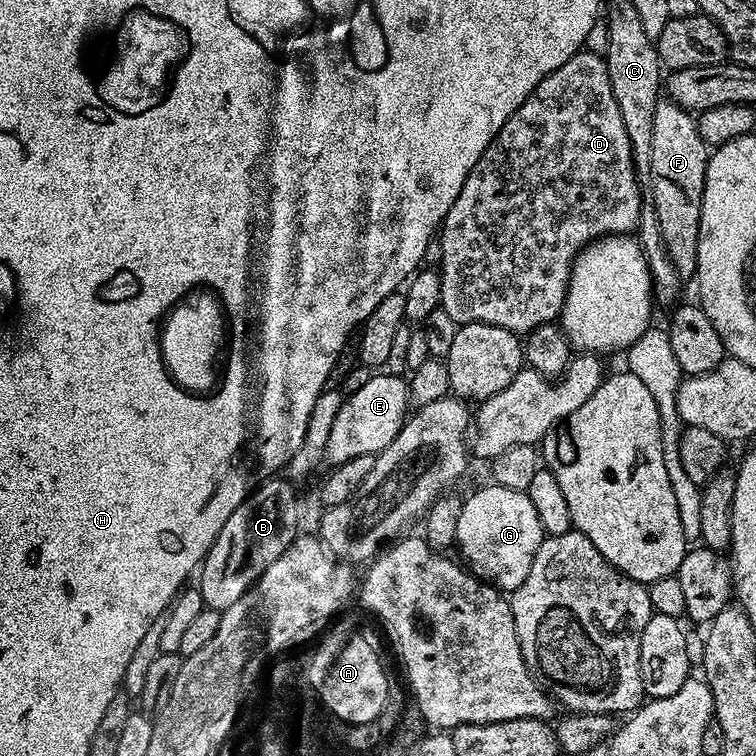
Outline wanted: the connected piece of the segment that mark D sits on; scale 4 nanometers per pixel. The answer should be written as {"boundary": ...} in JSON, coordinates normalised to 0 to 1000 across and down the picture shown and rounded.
{"boundary":[[[765,67],[747,85],[738,87],[738,93],[729,95],[698,126],[696,135],[690,135],[690,140],[680,146],[680,151],[667,163],[661,176],[651,184],[651,192],[640,200],[627,225],[622,225],[606,262],[601,262],[601,272],[595,272],[586,296],[579,303],[579,323],[582,317],[579,358],[585,373],[582,406],[587,407],[590,415],[595,415],[595,421],[601,421],[606,430],[638,426],[648,431],[664,431],[684,442],[700,442],[718,429],[731,427],[746,409],[751,369],[762,337],[795,312],[831,310],[845,298],[849,279],[847,243],[849,238],[843,233],[836,216],[833,180],[828,177],[828,167],[823,161],[823,146],[817,146],[817,135],[812,135],[803,78],[791,69]]]}

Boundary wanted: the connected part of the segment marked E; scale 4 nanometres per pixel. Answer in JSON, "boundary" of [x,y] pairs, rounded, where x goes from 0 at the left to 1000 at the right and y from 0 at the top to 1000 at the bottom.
{"boundary":[[[503,495],[488,496],[484,511],[464,520],[447,542],[429,597],[429,608],[437,611],[435,615],[443,616],[479,601],[497,603],[507,598],[516,585],[521,585],[541,549],[540,503],[534,497],[497,496]]]}

